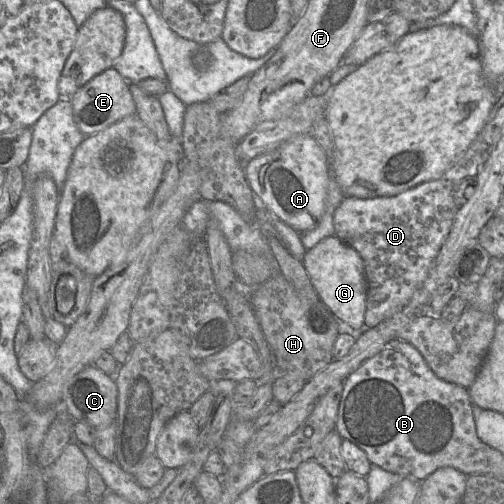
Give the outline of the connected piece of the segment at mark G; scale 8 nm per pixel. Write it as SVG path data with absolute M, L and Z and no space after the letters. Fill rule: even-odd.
M334 235L306 251L302 263L319 298L334 316L354 330L364 329L367 281L359 253Z

